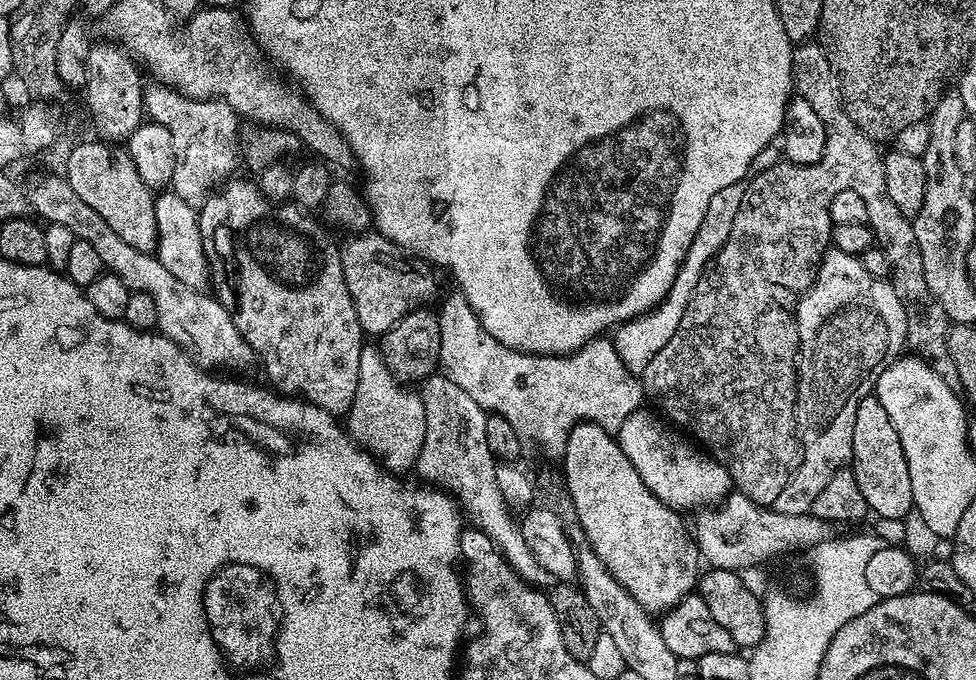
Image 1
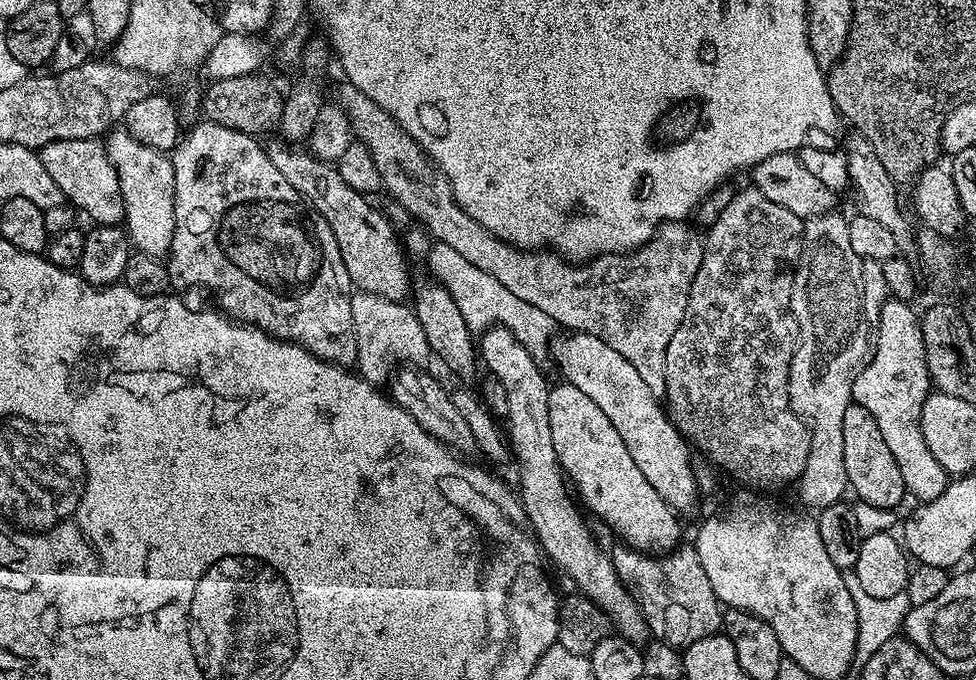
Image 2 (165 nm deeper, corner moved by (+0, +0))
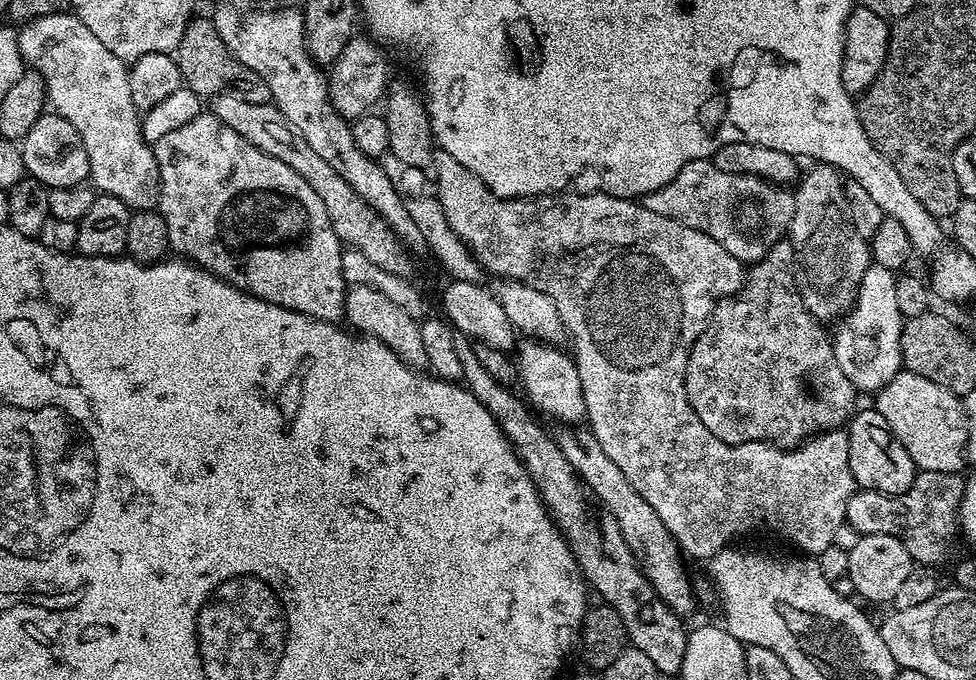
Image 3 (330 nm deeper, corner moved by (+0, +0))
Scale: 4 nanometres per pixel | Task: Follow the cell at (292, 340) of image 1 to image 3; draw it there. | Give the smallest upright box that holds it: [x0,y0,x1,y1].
[154,114,346,322]

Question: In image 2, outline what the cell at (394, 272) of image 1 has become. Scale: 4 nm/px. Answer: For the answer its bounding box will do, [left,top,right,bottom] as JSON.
[267,138,410,301]

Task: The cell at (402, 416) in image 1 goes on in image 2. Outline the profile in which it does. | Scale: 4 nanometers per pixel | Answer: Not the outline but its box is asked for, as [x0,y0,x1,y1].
[350,290,432,386]

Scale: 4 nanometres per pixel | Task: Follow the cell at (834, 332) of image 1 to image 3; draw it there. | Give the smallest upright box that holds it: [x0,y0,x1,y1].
[790,163,870,322]

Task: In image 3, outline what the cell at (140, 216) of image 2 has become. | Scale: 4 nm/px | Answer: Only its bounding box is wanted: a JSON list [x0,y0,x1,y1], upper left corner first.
[18,10,160,210]

